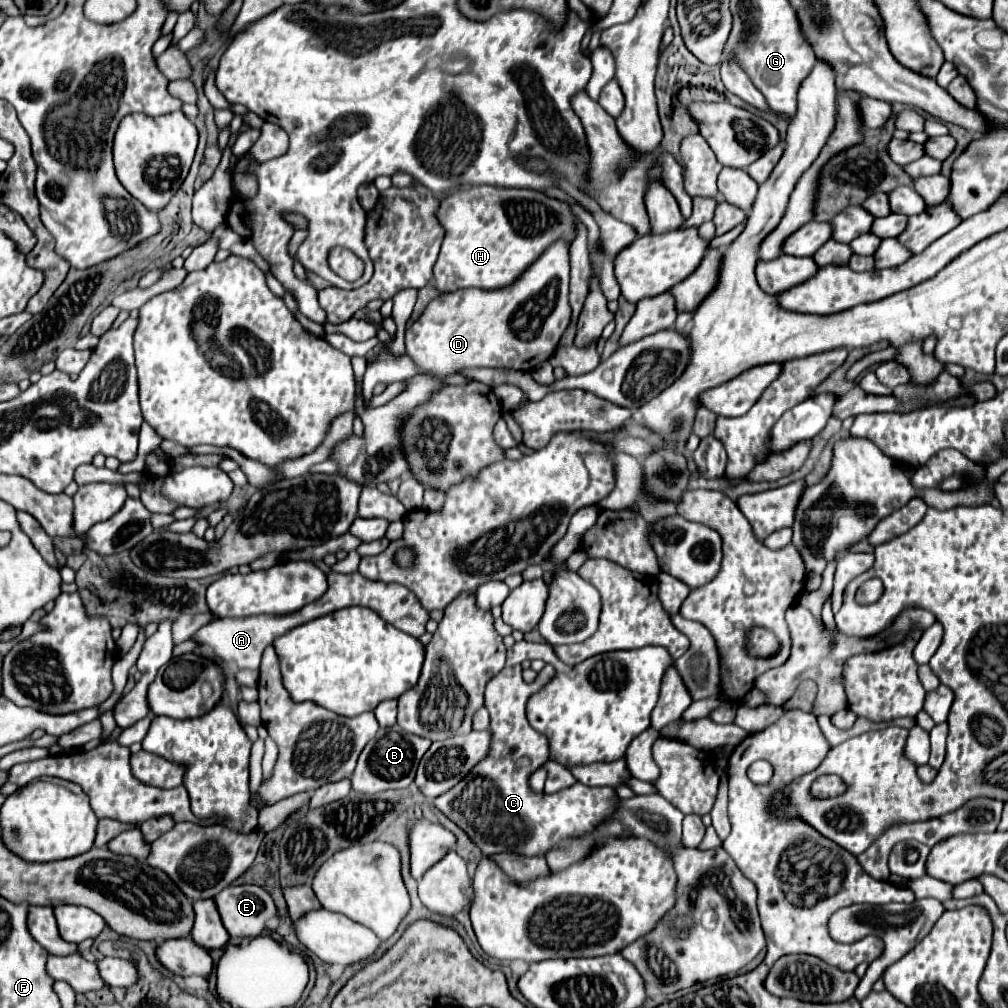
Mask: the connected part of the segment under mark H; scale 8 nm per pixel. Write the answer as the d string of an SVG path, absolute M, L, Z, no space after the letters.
M492 186L480 188L464 188L442 200L438 208L438 220L446 230L438 262L434 266L434 286L440 292L456 290L456 288L482 288L482 290L498 290L510 286L542 252L554 244L556 240L574 242L578 232L578 216L572 212L570 204L558 198L552 198L544 192L536 190L502 190Z

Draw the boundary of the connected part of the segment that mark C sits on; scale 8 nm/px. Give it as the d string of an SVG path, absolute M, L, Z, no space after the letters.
M546 664L538 678L532 684L526 684L522 680L522 666L504 668L498 676L494 676L486 686L486 708L490 712L490 730L492 730L492 746L490 754L484 762L472 768L472 772L456 784L450 792L438 796L434 804L462 830L468 832L468 836L474 840L474 844L486 852L486 854L500 854L500 852L514 852L520 856L546 856L552 848L556 848L558 842L568 838L580 838L590 834L596 826L600 826L604 820L610 820L620 804L620 798L614 788L596 788L596 786L584 786L582 782L576 782L574 786L560 790L556 794L536 794L528 788L530 774L544 765L549 759L549 744L546 736L536 732L528 718L526 718L526 700L542 688L542 684L548 684L554 678L554 666Z

